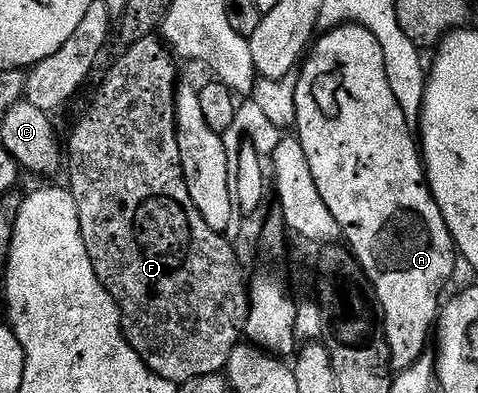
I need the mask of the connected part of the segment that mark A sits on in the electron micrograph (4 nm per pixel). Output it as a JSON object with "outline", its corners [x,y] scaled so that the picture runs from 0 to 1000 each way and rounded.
{"outline":[[[720,61],[713,71],[688,71],[659,94],[649,130],[626,165],[623,191],[615,206],[619,216],[615,270],[621,272],[615,336],[626,354],[634,389],[640,392],[649,443],[657,443],[657,473],[665,473],[665,494],[674,494],[674,514],[682,514],[690,545],[699,545],[699,565],[707,565],[713,603],[722,613],[728,608],[726,628],[753,669],[753,682],[762,690],[762,710],[782,746],[785,771],[799,796],[803,868],[812,873],[812,913],[818,934],[828,941],[856,936],[874,921],[879,906],[889,903],[893,885],[887,883],[895,875],[895,852],[902,845],[906,852],[914,832],[916,807],[925,791],[921,751],[927,748],[929,730],[935,728],[937,710],[944,707],[946,690],[954,682],[954,662],[958,672],[958,644],[941,585],[933,575],[933,555],[925,555],[925,534],[895,478],[895,440],[887,433],[883,387],[874,374],[864,318],[856,316],[849,290],[841,290],[841,270],[833,270],[833,249],[824,249],[824,229],[816,229],[816,209],[808,188],[808,148],[799,148],[799,117],[791,117],[791,97],[782,97],[774,76],[747,61]]]}

